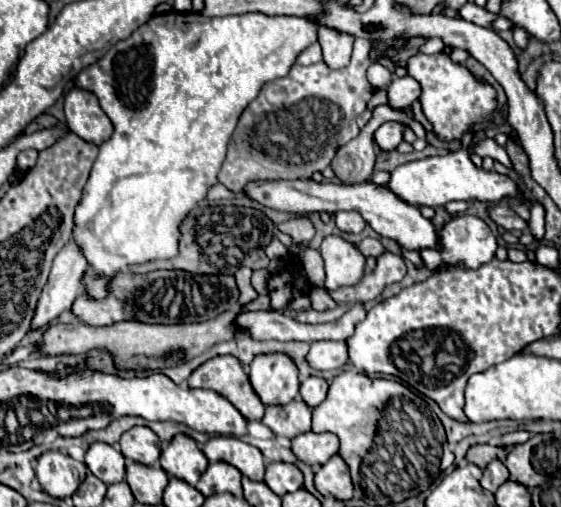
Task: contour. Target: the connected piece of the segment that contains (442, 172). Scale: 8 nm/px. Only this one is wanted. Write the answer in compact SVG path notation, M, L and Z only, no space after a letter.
M468 150L448 152L444 156L432 156L424 160L414 160L392 170L392 178L388 188L396 192L402 200L412 206L444 206L450 200L482 200L482 202L498 202L502 198L512 198L520 192L516 182L498 172L486 172L476 168L468 156Z

